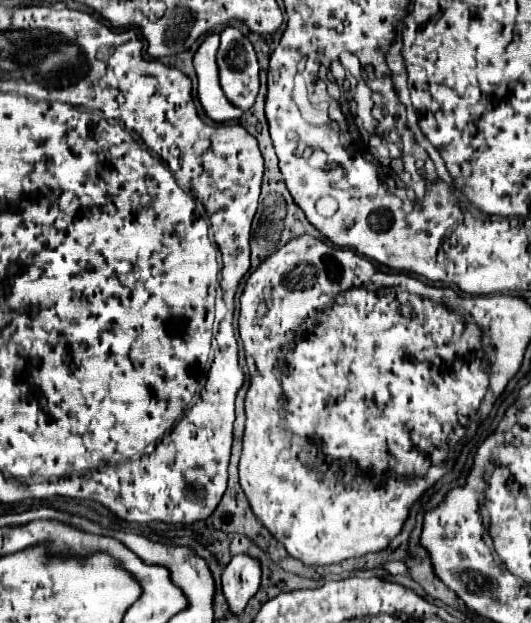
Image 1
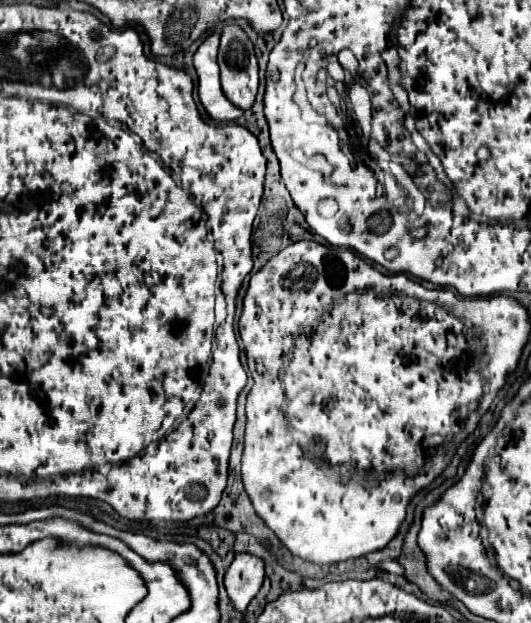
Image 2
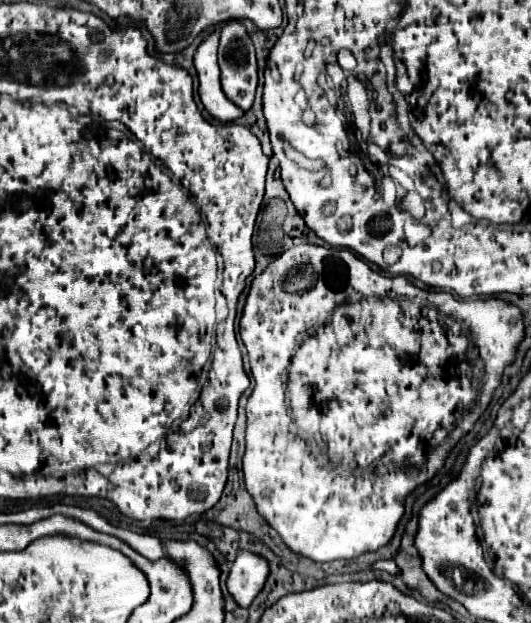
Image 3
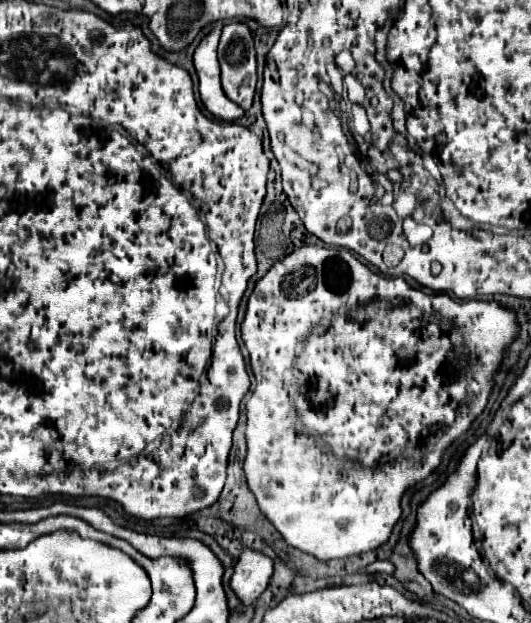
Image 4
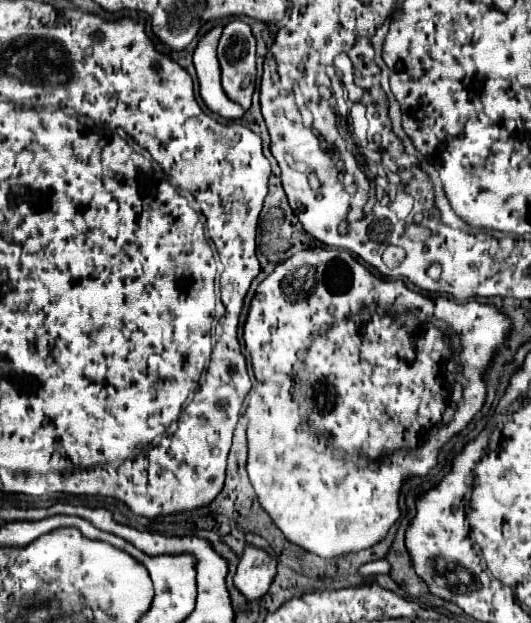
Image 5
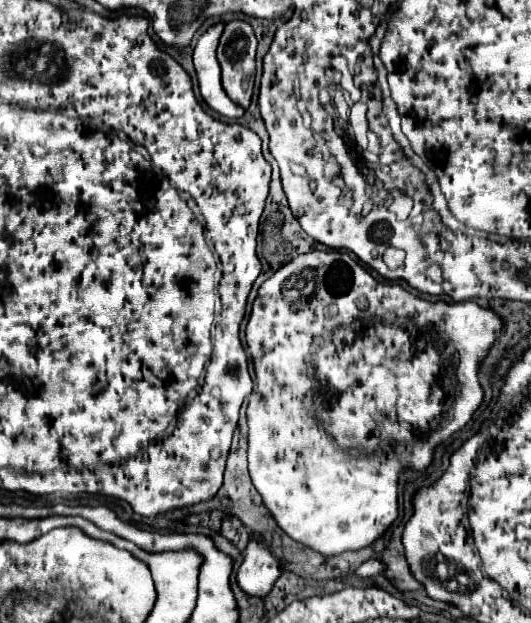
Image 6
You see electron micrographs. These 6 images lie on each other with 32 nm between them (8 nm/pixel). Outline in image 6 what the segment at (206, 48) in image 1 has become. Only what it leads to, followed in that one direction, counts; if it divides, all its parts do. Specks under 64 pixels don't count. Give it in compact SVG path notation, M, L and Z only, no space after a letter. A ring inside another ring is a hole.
M216 22L198 38L198 44L194 48L194 68L198 76L200 94L206 100L206 104L224 118L236 120L244 114L244 108L240 108L226 96L220 82L220 66L216 60L216 46L222 30L224 22Z

